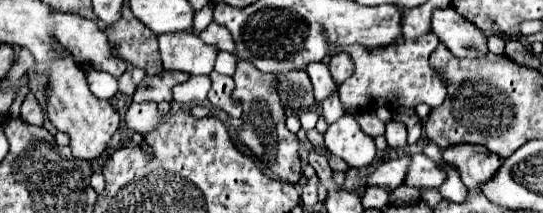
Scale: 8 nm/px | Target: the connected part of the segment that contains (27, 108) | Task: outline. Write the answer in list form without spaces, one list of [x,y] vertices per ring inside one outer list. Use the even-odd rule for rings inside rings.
[[[27,94],[25,102],[21,106],[21,118],[31,126],[41,126],[45,122],[45,110],[33,94]]]

